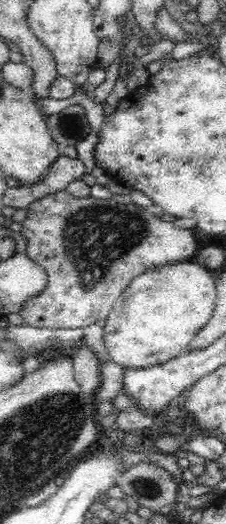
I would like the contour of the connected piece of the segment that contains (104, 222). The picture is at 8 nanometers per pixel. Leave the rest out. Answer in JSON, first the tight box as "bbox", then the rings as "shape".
{"bbox":[16,190,202,329],"shape":[[[60,190],[38,199],[28,205],[27,217],[21,222],[21,230],[16,234],[26,238],[26,255],[45,270],[47,283],[44,289],[26,299],[20,305],[18,314],[23,325],[46,327],[48,329],[78,329],[94,322],[104,321],[114,302],[123,295],[136,277],[157,267],[180,262],[188,262],[199,251],[196,237],[202,237],[196,230],[182,229],[173,223],[166,223],[135,203],[123,205],[110,199],[94,197],[73,197],[68,191]]]}

